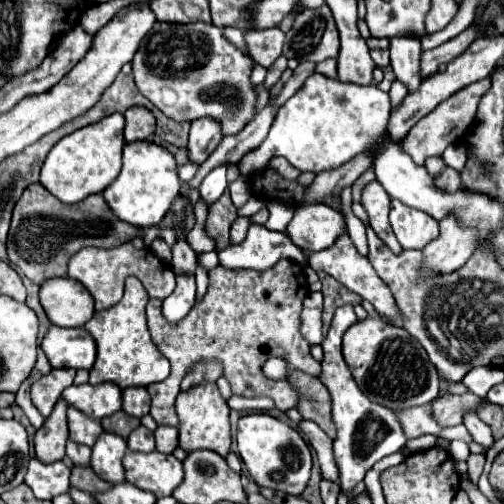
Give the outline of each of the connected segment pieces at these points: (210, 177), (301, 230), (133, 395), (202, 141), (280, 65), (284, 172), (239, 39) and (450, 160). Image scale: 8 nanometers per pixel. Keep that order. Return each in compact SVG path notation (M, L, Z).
M218 165L218 167L214 167L214 169L206 175L206 179L202 181L202 185L198 187L200 197L202 197L208 205L214 203L214 201L224 193L224 189L228 187L228 183L226 183L226 171L228 171L228 165Z
M316 203L310 207L296 207L286 233L300 249L322 251L332 247L336 239L346 233L346 221L340 211L330 205Z
M134 387L134 389L124 389L122 391L122 409L132 415L132 417L144 417L150 411L150 395L144 387Z
M200 117L192 121L190 141L188 141L190 161L194 163L206 161L206 157L218 147L220 141L222 141L222 125L218 119Z
M282 55L282 57L268 69L268 75L266 75L266 79L264 79L264 87L270 89L270 87L280 79L280 75L282 75L284 69L286 69L286 57Z
M272 157L268 165L272 171L276 171L282 179L288 179L288 181L294 181L301 173L298 169L294 169L284 157Z
M226 27L226 29L224 29L224 35L226 35L230 41L234 41L234 45L236 45L240 51L244 51L246 55L250 55L250 53L248 53L248 47L246 47L246 43L244 43L244 33L242 33L240 29L236 29L236 27Z
M450 145L450 149L444 151L442 155L444 163L456 171L462 171L466 167L466 151L462 145Z

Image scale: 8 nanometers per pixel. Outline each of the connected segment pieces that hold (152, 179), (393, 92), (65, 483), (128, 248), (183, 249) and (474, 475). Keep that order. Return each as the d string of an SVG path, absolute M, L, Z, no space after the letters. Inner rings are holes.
M154 141L126 143L122 171L118 179L110 183L102 195L118 219L136 227L158 225L166 211L172 207L174 199L180 195L180 179L176 169L178 165L174 161L174 155L166 147Z
M394 81L388 95L390 95L390 105L392 105L392 109L396 109L396 107L400 107L400 103L404 101L404 97L406 97L408 93L406 93L406 89L402 89L402 85L398 85L398 81Z
M32 457L24 483L38 499L54 499L56 495L68 493L70 469L62 461L42 463L38 457Z
M130 243L112 247L112 249L82 247L68 261L68 277L80 281L90 291L90 295L94 297L94 303L96 303L96 311L110 309L112 305L116 305L120 301L126 277L138 277L142 281L142 285L146 287L148 295L152 299L160 299L160 301L166 299L174 291L174 285L176 285L174 273L168 263L160 261L152 251L148 251L148 247L134 249Z
M178 235L178 243L172 247L172 269L176 275L196 273L196 253L190 249L184 235Z
M470 455L466 463L468 463L468 475L470 475L472 483L478 483L478 479L484 471L484 465L486 465L486 455Z

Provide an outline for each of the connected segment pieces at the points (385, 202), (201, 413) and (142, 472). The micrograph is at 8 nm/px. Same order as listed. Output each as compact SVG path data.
M370 181L364 191L362 191L362 199L360 199L362 207L368 213L370 219L370 227L374 229L374 233L394 251L400 253L402 247L398 245L390 223L388 223L388 211L390 211L390 197L388 193L382 189L382 185L378 181Z
M202 383L194 387L192 391L180 393L176 399L176 413L180 417L178 433L180 433L180 447L184 451L194 449L214 449L216 453L222 453L226 457L230 453L232 445L232 433L230 433L230 407L226 405L226 399L220 395L216 383Z
M132 453L124 457L126 481L138 489L150 491L156 497L168 497L184 481L182 463L174 455L154 453Z

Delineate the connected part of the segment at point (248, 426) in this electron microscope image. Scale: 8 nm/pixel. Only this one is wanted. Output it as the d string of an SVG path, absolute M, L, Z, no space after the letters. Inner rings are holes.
M252 413L238 421L238 455L242 457L250 477L262 485L288 495L300 495L310 479L312 455L306 441L290 425L270 417L268 413Z

